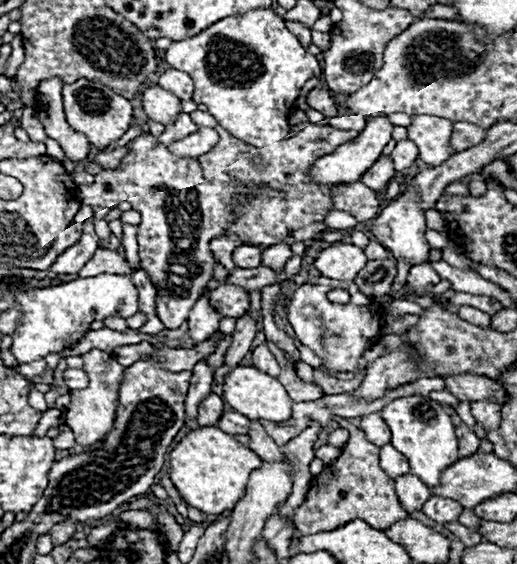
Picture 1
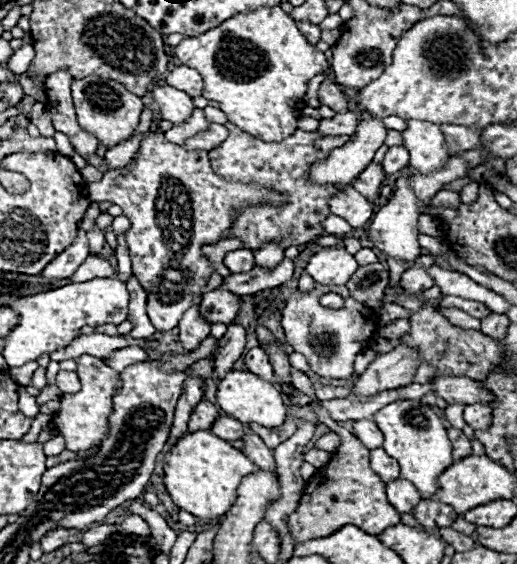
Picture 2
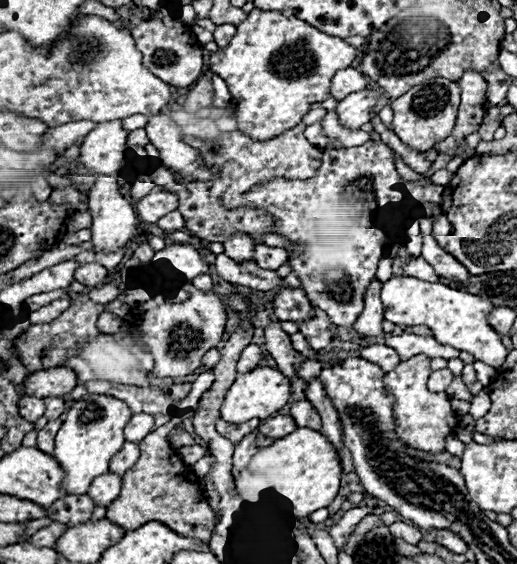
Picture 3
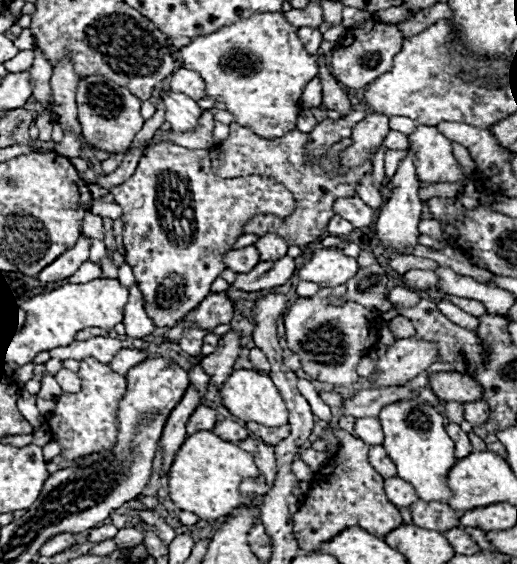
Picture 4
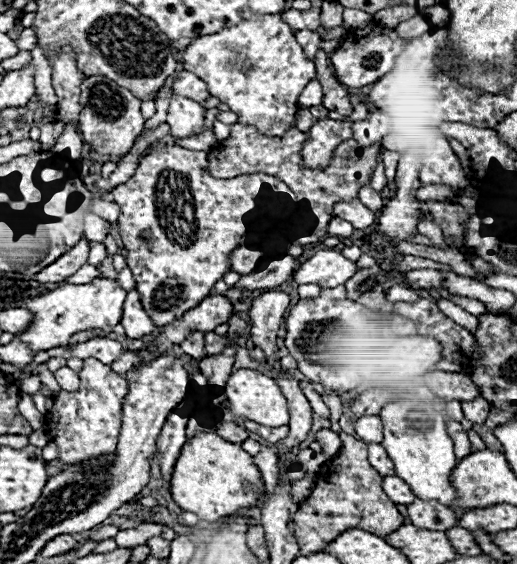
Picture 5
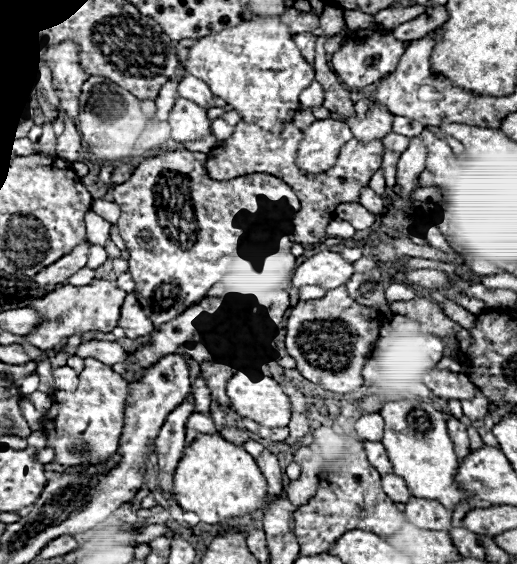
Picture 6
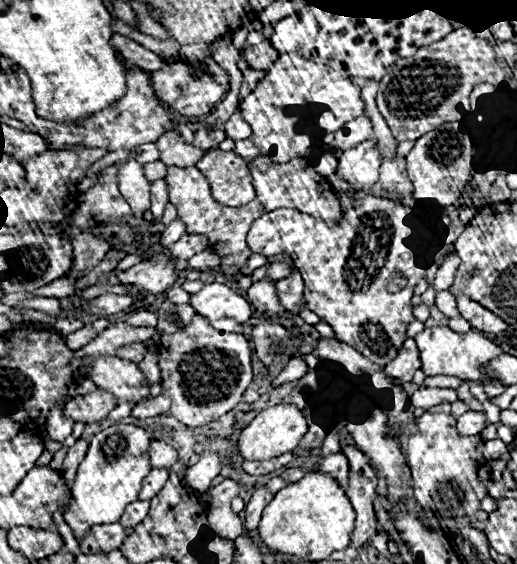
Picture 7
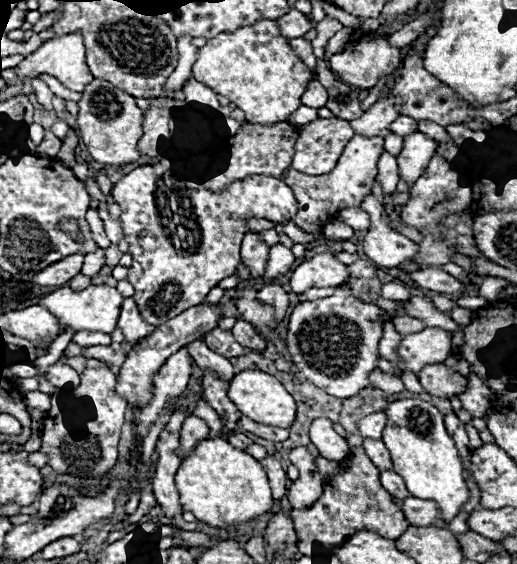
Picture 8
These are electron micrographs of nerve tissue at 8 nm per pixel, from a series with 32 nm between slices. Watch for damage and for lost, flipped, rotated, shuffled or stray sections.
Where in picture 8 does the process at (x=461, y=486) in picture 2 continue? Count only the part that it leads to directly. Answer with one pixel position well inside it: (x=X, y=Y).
(x=501, y=483)

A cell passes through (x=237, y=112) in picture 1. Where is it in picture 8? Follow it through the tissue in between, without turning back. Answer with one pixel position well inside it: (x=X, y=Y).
(x=254, y=66)

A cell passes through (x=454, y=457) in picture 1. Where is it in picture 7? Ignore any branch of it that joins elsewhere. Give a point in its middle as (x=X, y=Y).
(x=109, y=479)

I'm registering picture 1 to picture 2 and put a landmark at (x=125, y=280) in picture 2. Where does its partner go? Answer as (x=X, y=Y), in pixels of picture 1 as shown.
(x=134, y=276)

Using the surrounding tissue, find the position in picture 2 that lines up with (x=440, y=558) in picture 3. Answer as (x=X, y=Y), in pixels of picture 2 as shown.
(x=66, y=559)

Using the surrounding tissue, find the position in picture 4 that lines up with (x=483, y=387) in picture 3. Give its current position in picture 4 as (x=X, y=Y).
(x=25, y=388)

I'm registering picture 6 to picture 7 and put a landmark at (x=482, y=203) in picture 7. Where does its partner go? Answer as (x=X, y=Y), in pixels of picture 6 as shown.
(x=65, y=157)

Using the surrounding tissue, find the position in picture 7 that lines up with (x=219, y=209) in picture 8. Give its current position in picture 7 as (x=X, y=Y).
(x=325, y=246)

